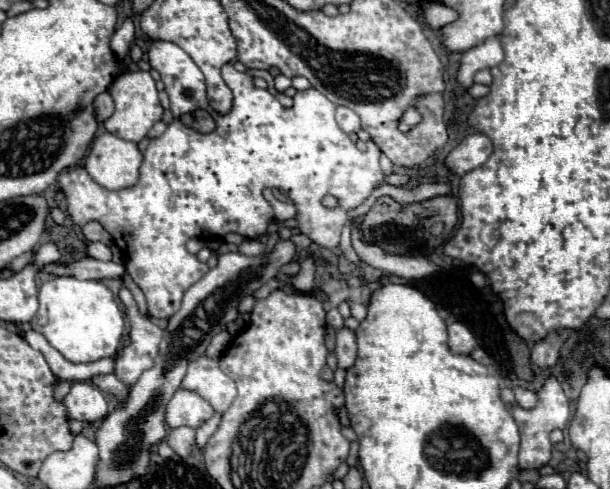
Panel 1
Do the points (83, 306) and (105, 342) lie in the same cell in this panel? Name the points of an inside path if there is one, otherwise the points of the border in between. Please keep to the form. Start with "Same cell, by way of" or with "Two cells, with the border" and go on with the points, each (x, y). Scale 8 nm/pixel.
Same cell, by way of (107, 339)

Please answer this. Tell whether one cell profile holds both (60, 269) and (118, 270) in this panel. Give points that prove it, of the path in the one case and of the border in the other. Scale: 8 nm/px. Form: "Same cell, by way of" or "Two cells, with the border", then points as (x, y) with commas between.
Same cell, by way of (83, 264)

